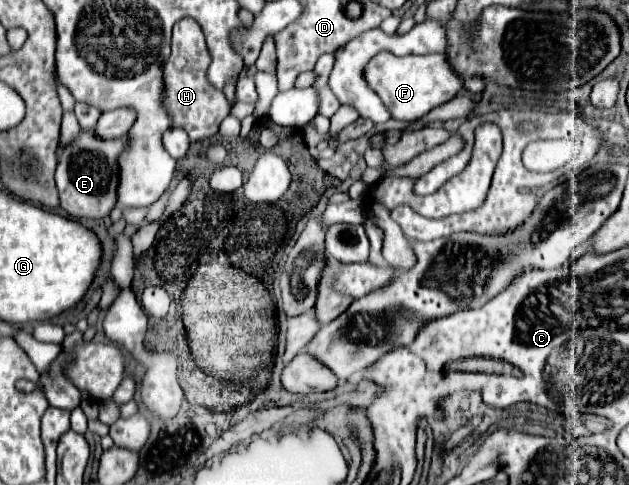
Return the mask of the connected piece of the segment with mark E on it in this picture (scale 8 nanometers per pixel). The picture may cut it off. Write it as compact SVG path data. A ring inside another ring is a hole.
M82 130L76 142L60 150L60 162L56 168L56 184L60 190L60 208L74 220L80 218L104 218L116 204L118 188L118 164L116 158L124 150L124 138L102 142L92 136L92 130Z

